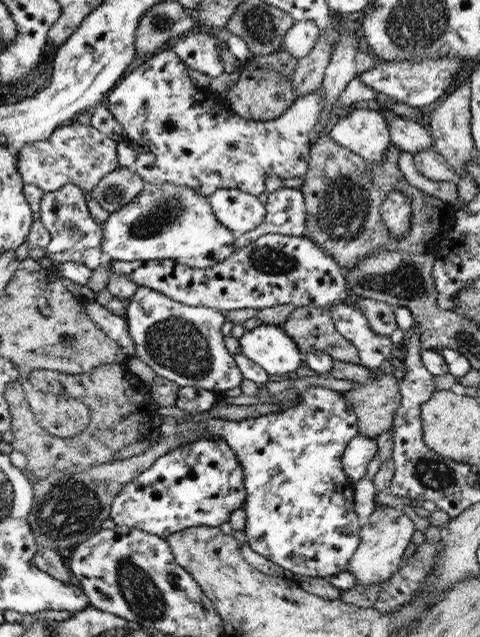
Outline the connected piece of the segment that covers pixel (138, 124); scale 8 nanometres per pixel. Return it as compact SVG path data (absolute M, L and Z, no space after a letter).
M162 49L162 52L136 63L109 92L105 103L112 116L123 126L128 146L138 152L134 169L142 180L158 186L189 186L208 197L222 188L237 188L263 197L267 176L298 178L309 171L311 132L325 105L322 86L297 97L296 102L274 120L240 118L237 114L232 114L228 106L204 106L208 104L210 96L212 94L208 94L207 89L194 86L188 76L188 66L172 49Z

